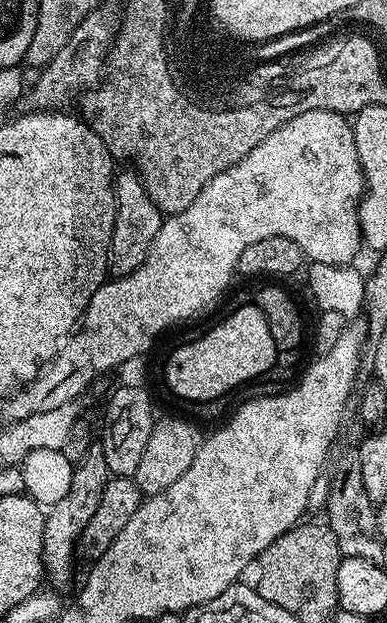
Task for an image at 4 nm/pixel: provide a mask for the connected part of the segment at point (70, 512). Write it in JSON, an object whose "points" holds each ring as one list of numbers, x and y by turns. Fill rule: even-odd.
{"points":[[90,443,83,458,74,463,71,486,68,487,67,494,63,494,59,502,48,505,43,526,43,558,48,579,53,579,55,583,65,584,72,578,73,552,75,556,83,534,83,526,91,522,91,514,95,514,110,478,111,473,104,450,101,449,100,443]]}

